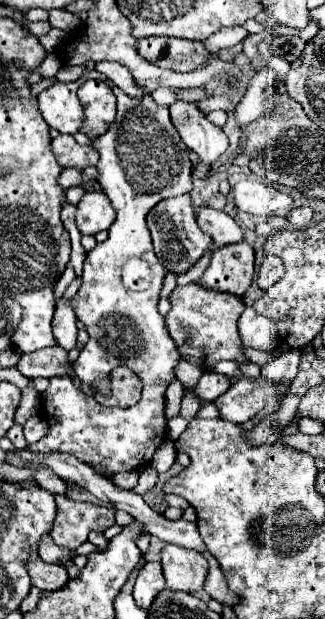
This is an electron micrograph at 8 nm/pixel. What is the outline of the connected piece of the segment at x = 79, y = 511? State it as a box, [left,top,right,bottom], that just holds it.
[50,494,116,550]

